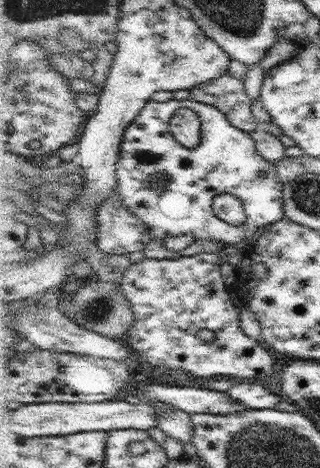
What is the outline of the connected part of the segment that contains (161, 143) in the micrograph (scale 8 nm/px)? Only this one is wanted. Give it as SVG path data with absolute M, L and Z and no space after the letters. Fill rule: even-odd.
M191 97L187 101L179 101L179 99L173 99L167 102L161 101L150 101L147 103L146 108L143 110L142 115L138 116L138 119L134 121L127 128L126 139L122 145L122 157L118 163L118 176L120 177L117 190L120 192L124 201L129 206L129 209L143 218L143 221L146 221L149 224L150 231L152 231L153 238L155 240L164 241L164 239L169 239L171 237L177 237L178 235L187 235L191 233L195 236L196 239L202 240L217 240L222 242L225 245L225 250L234 250L237 248L239 243L243 244L246 240L252 239L253 235L261 229L261 227L269 227L270 224L281 221L288 217L286 214L286 184L282 182L282 177L279 175L278 165L275 162L269 161L259 150L258 150L258 141L254 138L253 133L249 133L247 130L241 129L239 126L236 126L231 120L230 117L218 107L215 107L211 104L205 104L201 101L196 101ZM184 107L189 107L196 111L202 119L202 142L198 148L191 149L190 147L184 146L178 139L175 137L175 134L172 132L171 126L175 114L179 109ZM223 193L231 193L232 195L240 198L242 200L242 205L244 206L245 212L247 213L248 220L242 226L232 225L223 221L215 209L213 209L213 203L217 199L217 195L223 195Z

